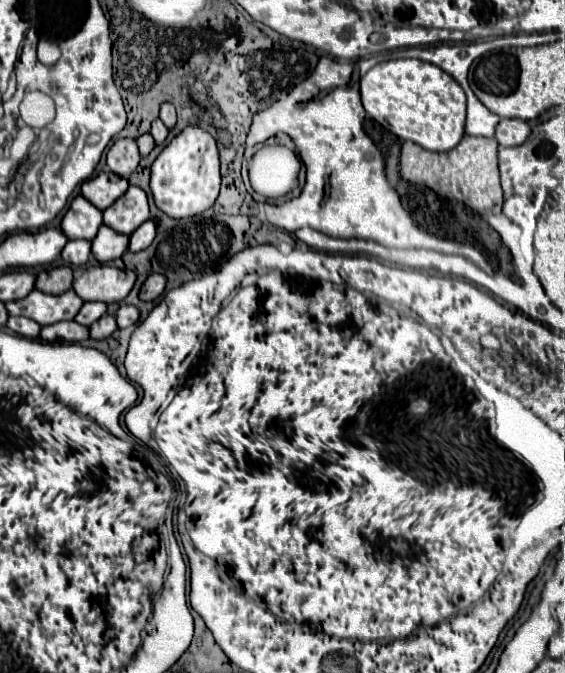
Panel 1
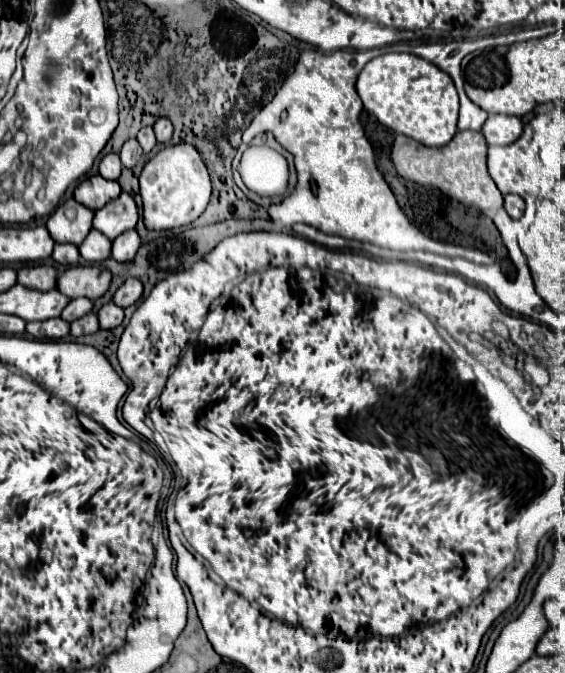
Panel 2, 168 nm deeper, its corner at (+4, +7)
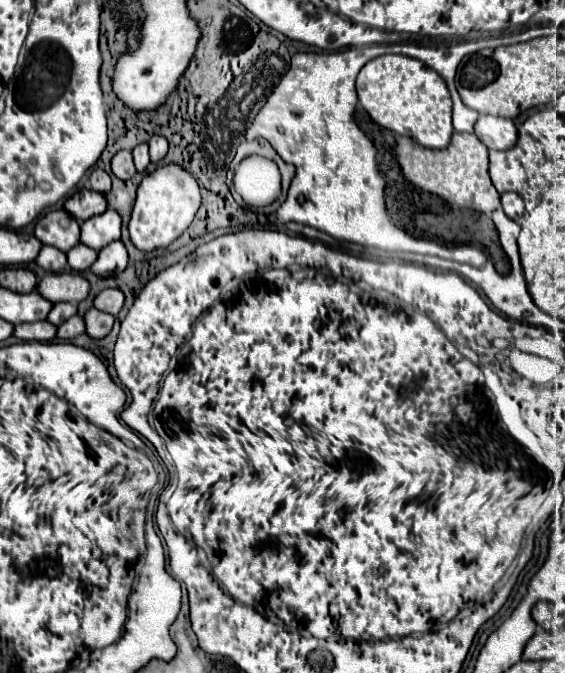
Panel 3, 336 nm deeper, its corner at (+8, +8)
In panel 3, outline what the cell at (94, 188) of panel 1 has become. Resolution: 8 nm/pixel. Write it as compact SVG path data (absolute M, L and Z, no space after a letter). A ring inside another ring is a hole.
M82 188L78 190L74 196L70 196L66 202L64 202L64 208L76 216L80 222L88 220L90 216L96 216L96 214L102 214L106 210L108 202L106 202L106 196L102 192L92 192L90 188Z

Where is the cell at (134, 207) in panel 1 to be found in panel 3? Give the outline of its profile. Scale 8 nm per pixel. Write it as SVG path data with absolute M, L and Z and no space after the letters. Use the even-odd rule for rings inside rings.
M108 208L106 212L84 220L80 228L82 228L80 242L94 248L94 250L100 250L106 244L110 244L112 240L120 238L122 218L120 218L120 214L116 210Z

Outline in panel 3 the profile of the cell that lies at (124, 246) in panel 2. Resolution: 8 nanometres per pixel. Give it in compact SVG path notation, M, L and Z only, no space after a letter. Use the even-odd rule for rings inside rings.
M114 240L98 252L98 260L92 264L92 272L98 276L112 276L128 266L128 252L122 240Z

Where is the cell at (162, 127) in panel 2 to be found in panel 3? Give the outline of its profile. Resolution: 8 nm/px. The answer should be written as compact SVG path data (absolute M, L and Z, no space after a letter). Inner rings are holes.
M152 136L148 144L150 144L150 160L152 162L158 162L160 158L166 156L168 140L164 140L164 136Z

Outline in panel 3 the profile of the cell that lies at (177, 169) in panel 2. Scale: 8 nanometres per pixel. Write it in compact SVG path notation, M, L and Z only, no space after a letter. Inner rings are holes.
M166 164L156 168L154 172L146 174L138 186L136 204L128 224L134 246L146 252L154 248L166 248L192 224L198 208L200 208L200 186L188 170L180 168L178 164Z

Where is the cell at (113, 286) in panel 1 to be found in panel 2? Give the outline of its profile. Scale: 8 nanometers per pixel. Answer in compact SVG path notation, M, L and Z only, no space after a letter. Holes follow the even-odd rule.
M86 265L86 267L70 267L66 269L58 281L56 287L62 295L68 299L86 297L90 301L102 297L110 287L110 271L100 269L98 265Z

